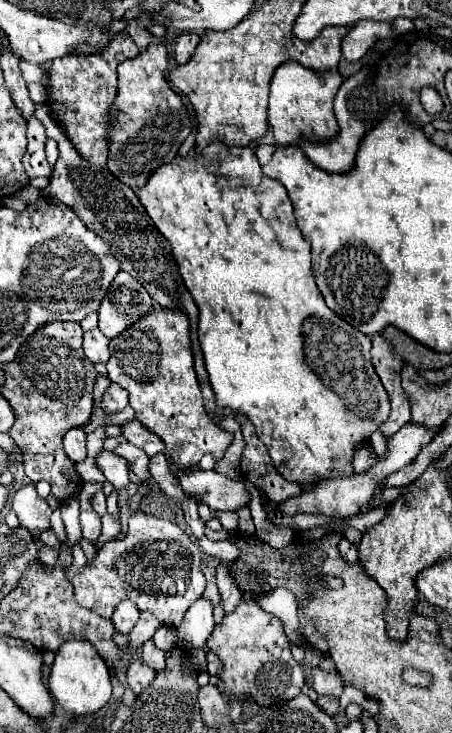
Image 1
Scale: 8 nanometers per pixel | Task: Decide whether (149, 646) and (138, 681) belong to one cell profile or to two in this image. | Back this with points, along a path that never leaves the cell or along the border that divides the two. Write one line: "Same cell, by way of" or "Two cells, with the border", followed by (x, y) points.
Two cells, with the border (139, 657), (145, 664), (148, 664), (151, 668), (153, 668), (153, 670), (155, 670), (156, 673)

